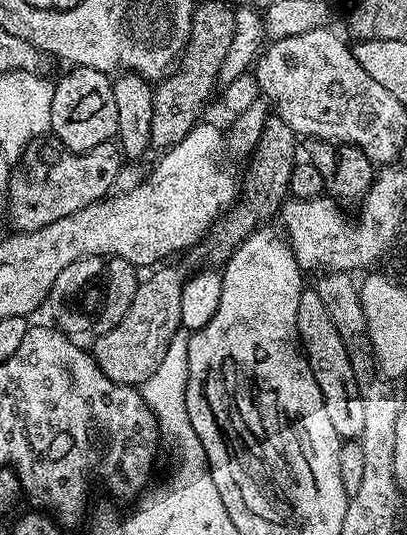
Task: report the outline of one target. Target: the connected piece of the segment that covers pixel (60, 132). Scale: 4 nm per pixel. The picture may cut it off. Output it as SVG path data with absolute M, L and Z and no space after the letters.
M76 66L68 69L63 79L54 83L52 118L50 133L55 134L54 141L71 153L83 153L92 150L97 144L112 141L118 135L117 104L114 103L112 79L97 68Z

